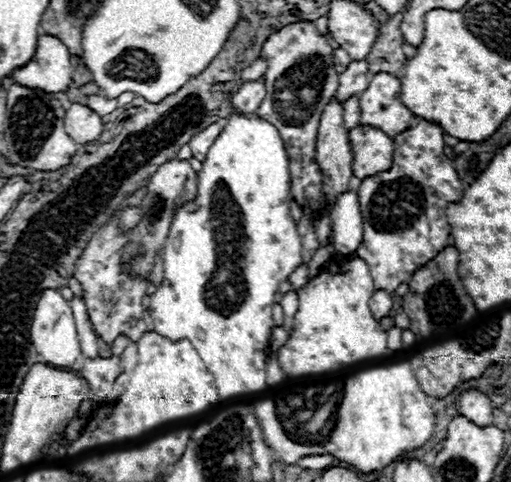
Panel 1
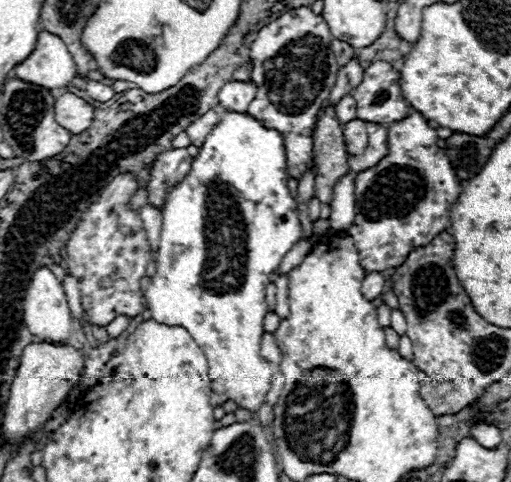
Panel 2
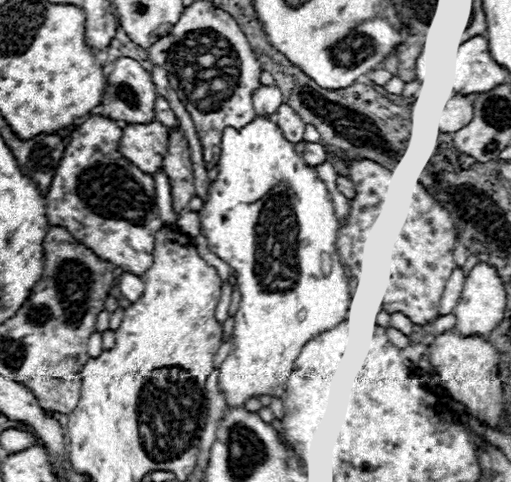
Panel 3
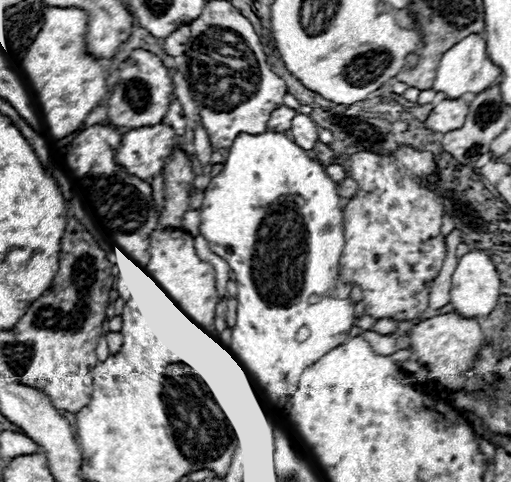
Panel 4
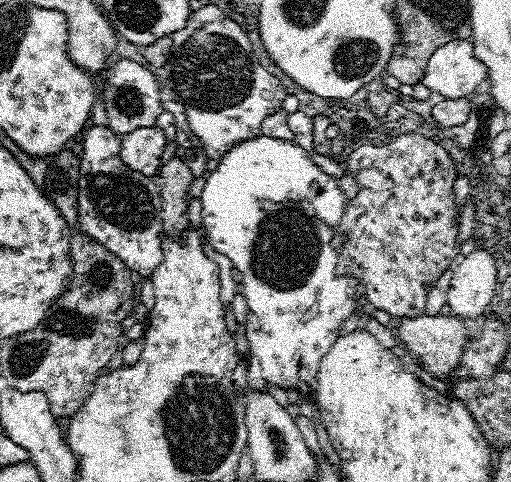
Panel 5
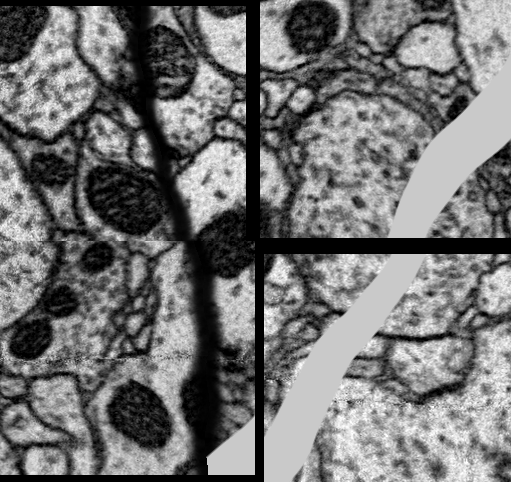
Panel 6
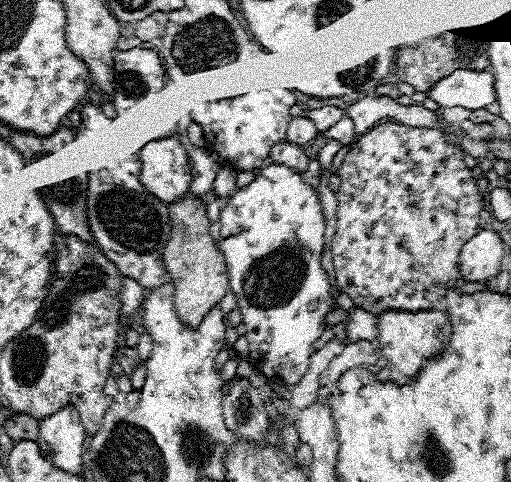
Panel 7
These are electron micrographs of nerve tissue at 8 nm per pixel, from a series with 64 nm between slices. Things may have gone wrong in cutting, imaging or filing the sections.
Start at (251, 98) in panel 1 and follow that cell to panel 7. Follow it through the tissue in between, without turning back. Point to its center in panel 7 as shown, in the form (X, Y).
(286, 153)

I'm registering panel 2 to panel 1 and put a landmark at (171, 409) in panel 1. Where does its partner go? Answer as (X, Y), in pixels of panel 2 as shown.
(162, 386)

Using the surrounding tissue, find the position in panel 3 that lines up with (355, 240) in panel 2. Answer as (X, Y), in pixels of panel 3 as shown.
(152, 239)

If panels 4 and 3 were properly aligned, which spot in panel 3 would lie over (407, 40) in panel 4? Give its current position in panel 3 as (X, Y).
(382, 28)

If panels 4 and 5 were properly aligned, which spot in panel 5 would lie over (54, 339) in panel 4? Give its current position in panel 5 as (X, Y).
(67, 341)

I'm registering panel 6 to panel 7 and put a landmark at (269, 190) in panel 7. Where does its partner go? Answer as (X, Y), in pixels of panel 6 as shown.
(213, 168)

